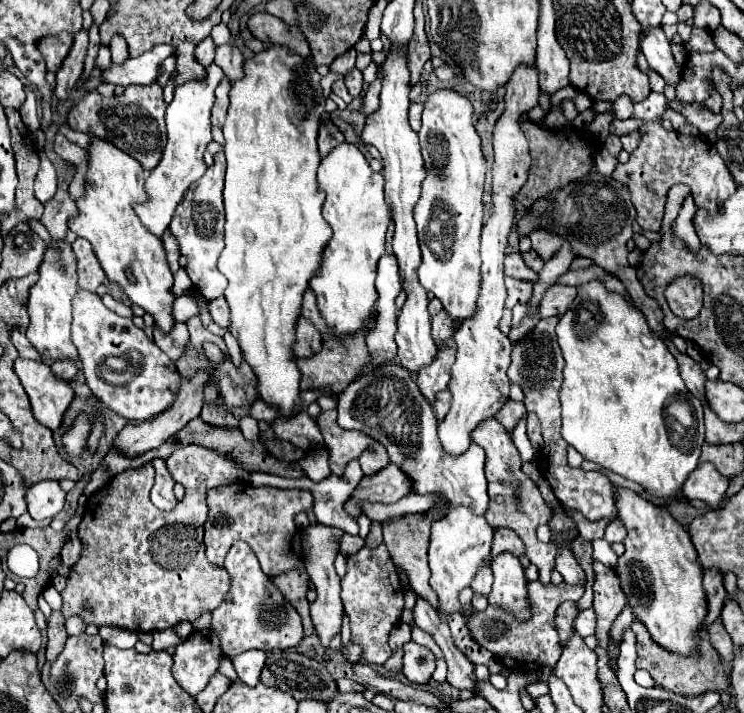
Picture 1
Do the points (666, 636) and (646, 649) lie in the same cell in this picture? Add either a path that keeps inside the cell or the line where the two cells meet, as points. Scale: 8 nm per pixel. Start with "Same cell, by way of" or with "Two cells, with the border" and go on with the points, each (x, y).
Two cells, with the border (638, 622), (643, 623), (647, 631), (649, 631), (649, 635), (659, 647), (677, 655), (684, 655), (685, 657)

